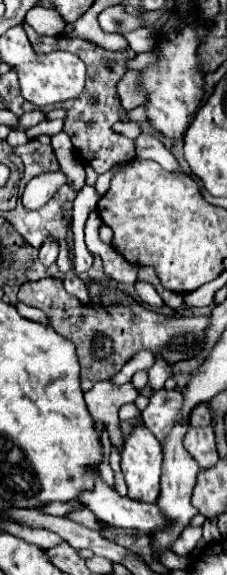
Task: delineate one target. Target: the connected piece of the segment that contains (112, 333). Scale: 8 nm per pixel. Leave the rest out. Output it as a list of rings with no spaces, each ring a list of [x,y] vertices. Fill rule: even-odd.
[[[42,278],[38,282],[24,282],[18,290],[18,302],[30,304],[34,308],[40,308],[48,320],[50,326],[72,340],[78,350],[80,358],[80,378],[82,378],[82,390],[90,390],[96,382],[110,380],[114,374],[120,372],[120,368],[128,362],[128,358],[138,350],[150,350],[162,354],[168,362],[180,362],[190,360],[198,352],[202,352],[206,342],[206,328],[210,324],[210,316],[196,316],[196,318],[166,318],[162,314],[156,314],[152,310],[146,310],[142,304],[134,302],[132,298],[124,296],[122,292],[116,292],[112,288],[104,286],[104,304],[106,310],[96,310],[94,306],[86,308],[76,302],[74,296],[70,296],[64,290],[62,280],[58,278]]]

